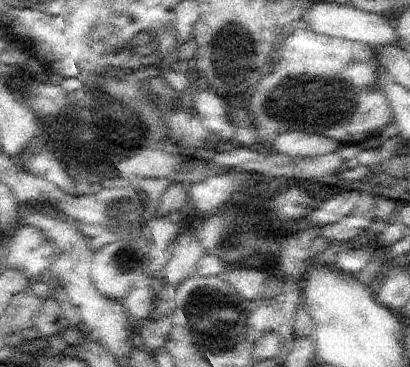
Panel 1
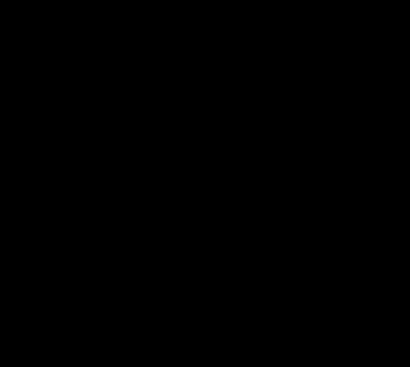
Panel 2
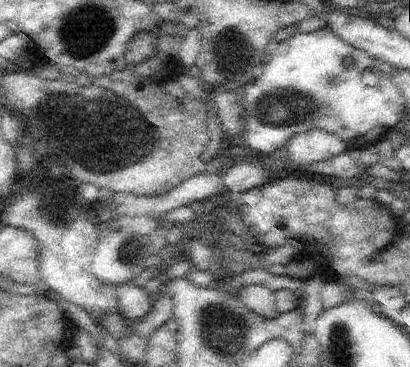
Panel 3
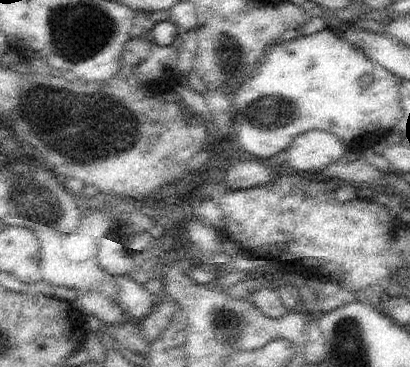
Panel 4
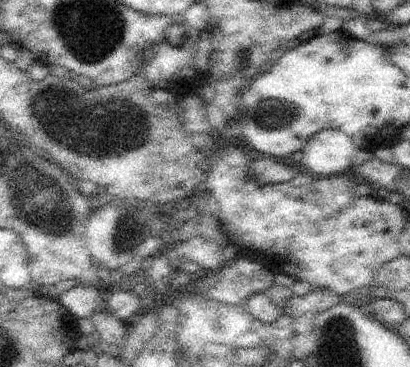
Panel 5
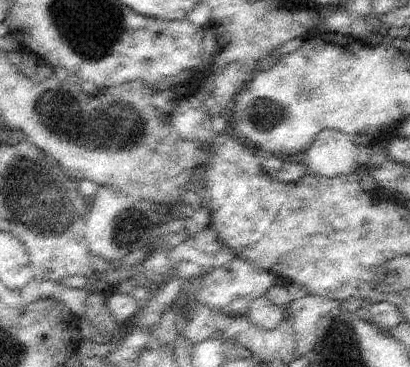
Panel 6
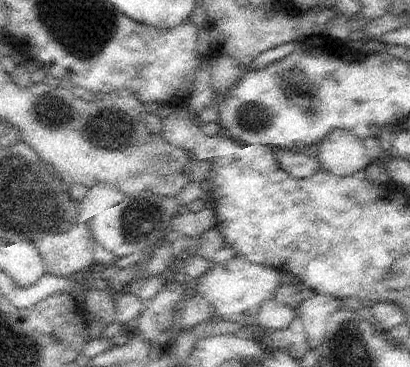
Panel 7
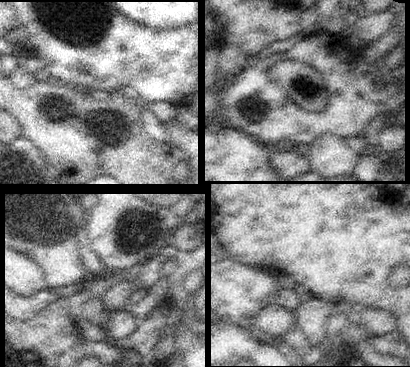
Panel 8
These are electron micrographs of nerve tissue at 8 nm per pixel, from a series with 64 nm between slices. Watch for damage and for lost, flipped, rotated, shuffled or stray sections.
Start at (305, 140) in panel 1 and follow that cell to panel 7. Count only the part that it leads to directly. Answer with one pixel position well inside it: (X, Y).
(342, 153)

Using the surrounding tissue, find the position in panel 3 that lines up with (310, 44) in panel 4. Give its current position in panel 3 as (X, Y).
(315, 40)

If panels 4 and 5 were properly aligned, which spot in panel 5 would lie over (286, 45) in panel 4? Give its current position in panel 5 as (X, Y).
(297, 46)

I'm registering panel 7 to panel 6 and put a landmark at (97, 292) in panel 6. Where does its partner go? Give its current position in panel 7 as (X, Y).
(105, 289)

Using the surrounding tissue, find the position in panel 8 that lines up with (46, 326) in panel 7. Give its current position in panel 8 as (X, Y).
(42, 339)

